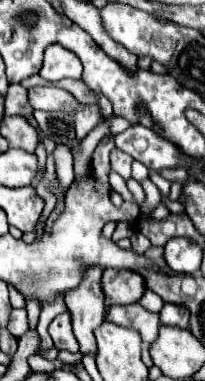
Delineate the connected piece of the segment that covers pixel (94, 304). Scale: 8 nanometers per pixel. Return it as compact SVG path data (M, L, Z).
M88 266L82 282L74 290L64 292L64 300L72 316L74 336L82 352L96 350L94 328L104 322L106 306L104 306L104 292L100 286L102 272L104 272L102 266Z

